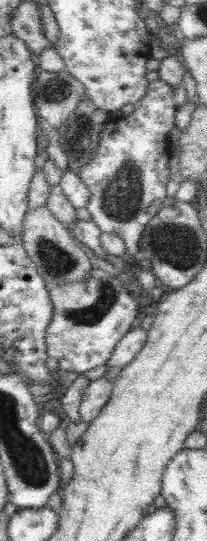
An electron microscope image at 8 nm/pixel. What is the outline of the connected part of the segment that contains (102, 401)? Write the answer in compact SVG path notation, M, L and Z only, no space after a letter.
M101 377L90 381L79 403L80 420L90 423L100 414L102 407L107 405L113 389L113 380Z

